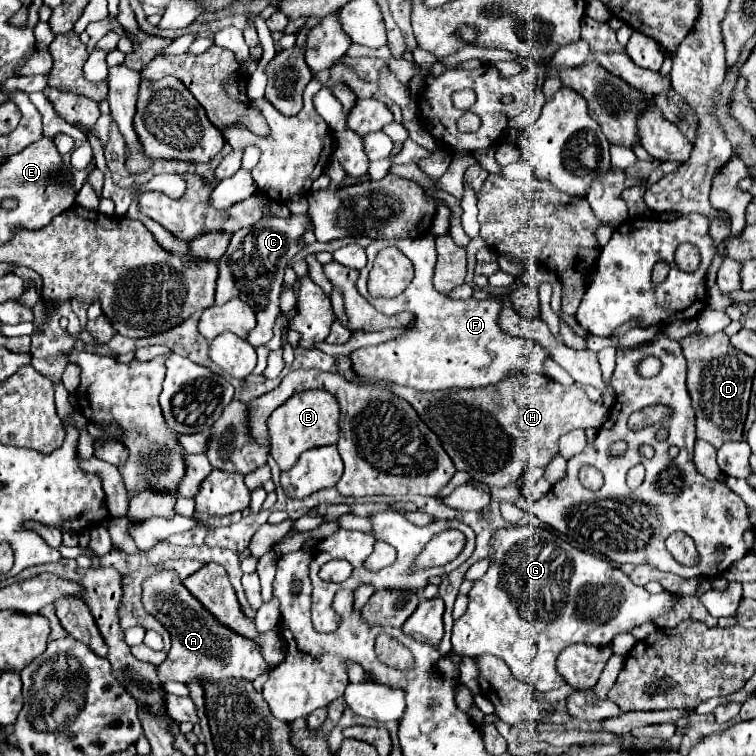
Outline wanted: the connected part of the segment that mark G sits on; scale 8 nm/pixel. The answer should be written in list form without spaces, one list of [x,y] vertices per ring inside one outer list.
[[[498,529],[490,541],[490,559],[490,569],[468,593],[470,603],[466,613],[454,621],[452,651],[462,657],[478,657],[484,653],[500,657],[518,681],[524,681],[542,693],[564,685],[564,679],[554,669],[556,657],[564,647],[574,643],[608,645],[614,635],[652,621],[666,613],[670,605],[666,591],[652,595],[644,587],[636,587],[612,563],[584,553],[562,539],[552,539],[544,529]]]

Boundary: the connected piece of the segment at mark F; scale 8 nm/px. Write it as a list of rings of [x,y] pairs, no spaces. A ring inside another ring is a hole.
[[[420,237],[420,239],[396,239],[396,241],[372,241],[366,247],[368,263],[360,271],[360,277],[356,281],[358,293],[374,305],[380,313],[398,313],[398,311],[412,311],[416,313],[414,327],[410,333],[376,345],[376,347],[364,347],[356,349],[350,359],[352,367],[358,375],[372,375],[380,379],[390,379],[398,385],[406,385],[418,391],[442,391],[442,389],[476,389],[486,387],[502,381],[504,377],[512,373],[532,373],[532,375],[546,375],[544,361],[550,357],[550,353],[532,339],[518,339],[508,337],[502,333],[502,329],[496,325],[496,313],[500,313],[498,301],[454,301],[446,295],[438,293],[432,285],[432,267],[436,265],[436,245],[434,237]],[[384,247],[398,247],[416,267],[416,275],[410,283],[410,287],[400,293],[394,299],[374,299],[370,297],[366,289],[368,271],[372,269],[372,261],[378,251]]]

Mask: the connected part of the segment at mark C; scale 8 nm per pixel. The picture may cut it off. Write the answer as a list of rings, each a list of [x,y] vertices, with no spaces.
[[[290,215],[286,219],[270,217],[260,219],[256,225],[240,229],[234,233],[226,253],[218,261],[218,287],[216,287],[216,305],[224,305],[232,297],[246,301],[256,313],[256,329],[248,335],[250,345],[264,345],[274,335],[274,323],[280,313],[278,295],[284,281],[284,269],[292,257],[304,247],[302,233],[306,231],[308,215]]]

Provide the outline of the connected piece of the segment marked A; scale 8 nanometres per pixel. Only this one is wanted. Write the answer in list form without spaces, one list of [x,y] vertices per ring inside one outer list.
[[[160,569],[142,581],[142,605],[146,613],[156,617],[172,637],[172,649],[162,665],[156,667],[156,673],[162,681],[192,681],[208,677],[212,681],[228,677],[244,677],[254,681],[270,665],[262,659],[260,649],[254,641],[248,641],[224,625],[220,625],[182,585],[176,571]]]

